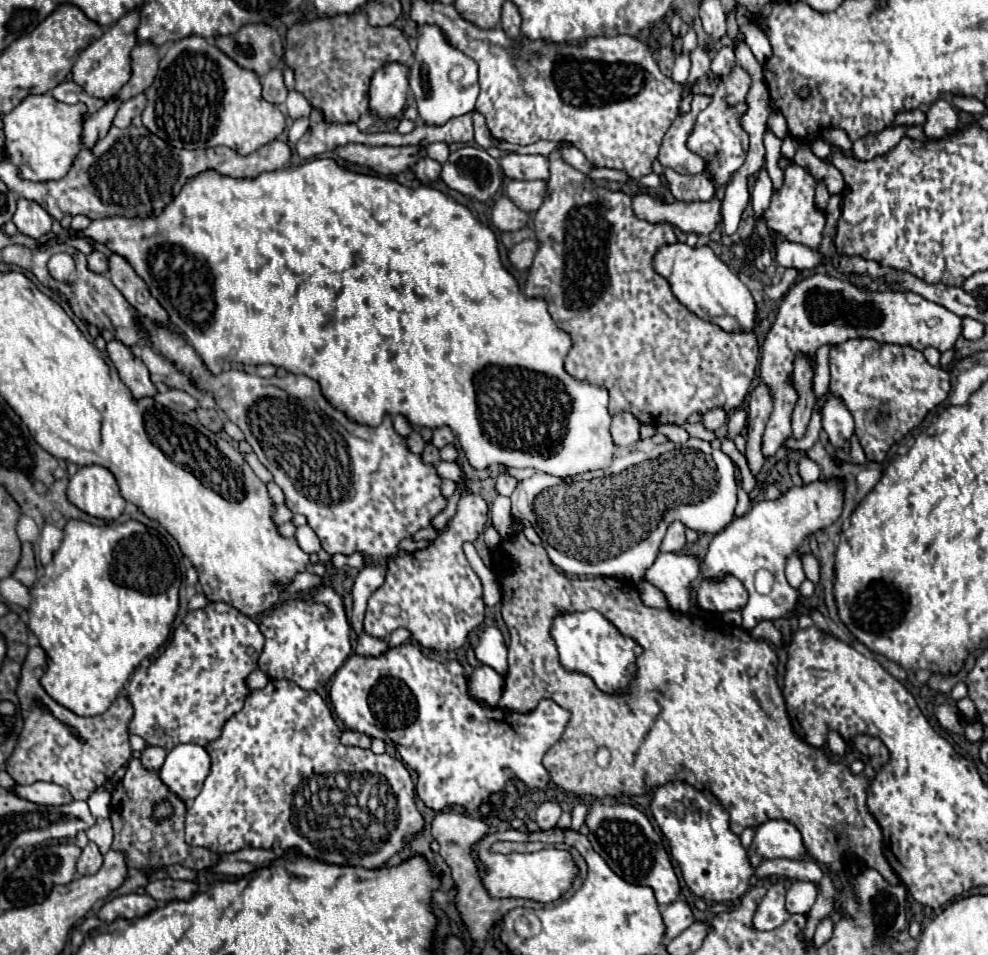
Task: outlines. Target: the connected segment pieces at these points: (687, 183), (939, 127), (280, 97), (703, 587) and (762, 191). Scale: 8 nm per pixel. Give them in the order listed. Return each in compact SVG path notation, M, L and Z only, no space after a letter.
M664 169L664 175L676 201L710 201L716 193L712 181L706 175L678 175L672 169Z
M938 99L934 105L930 105L924 125L924 133L930 139L942 139L948 133L952 133L956 127L958 127L958 113L948 101Z
M270 69L270 73L266 73L262 77L262 97L274 105L280 105L280 103L284 103L286 95L288 95L288 89L284 85L282 71Z
M704 577L696 587L696 603L704 611L724 613L744 607L746 601L748 593L736 577L724 577L722 581L710 581Z
M762 169L760 175L758 175L758 181L754 185L754 191L750 193L750 203L752 203L752 209L754 209L756 221L760 221L762 213L768 209L770 197L772 197L772 181L770 181L766 169Z

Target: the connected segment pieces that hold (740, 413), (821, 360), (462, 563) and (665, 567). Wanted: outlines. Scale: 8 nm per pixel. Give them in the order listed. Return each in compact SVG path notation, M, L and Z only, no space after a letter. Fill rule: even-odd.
M737 408L727 421L728 433L724 438L734 440L746 426L747 412L742 408Z
M822 345L816 351L816 371L814 371L814 393L818 397L824 397L828 393L828 381L830 381L830 369L828 369L828 351L832 345Z
M464 495L458 503L458 511L456 515L450 519L450 525L446 529L446 533L438 535L438 541L434 539L426 549L422 551L414 551L414 553L400 553L398 557L388 561L388 573L386 573L386 581L380 589L376 589L372 593L372 597L368 599L368 607L366 607L366 617L364 617L364 633L368 633L370 637L376 639L388 639L390 633L396 627L404 627L410 631L410 637L414 641L418 641L422 647L428 649L436 649L436 651L456 651L466 643L466 637L472 629L476 629L482 621L484 621L484 601L482 601L482 583L478 579L478 575L474 573L474 569L470 567L464 551L462 551L462 543L464 541L474 541L488 523L488 505L482 497L478 495ZM384 603L398 603L400 605L400 617L392 619L388 615L382 615L382 605Z
M660 553L658 559L654 561L654 565L646 571L646 581L650 581L652 585L656 585L660 591L664 591L670 609L674 611L682 611L688 613L694 607L690 605L690 589L692 583L700 577L700 559L696 555L684 555L684 553Z

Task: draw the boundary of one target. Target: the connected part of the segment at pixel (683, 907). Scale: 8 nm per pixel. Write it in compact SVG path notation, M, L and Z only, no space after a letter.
M674 901L670 905L662 905L662 919L666 923L666 937L674 939L676 935L680 935L686 927L690 927L694 923L694 913L690 903L686 901Z

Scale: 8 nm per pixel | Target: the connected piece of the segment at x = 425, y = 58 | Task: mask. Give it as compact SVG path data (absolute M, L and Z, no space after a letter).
M418 25L416 41L414 65L410 67L410 89L414 91L420 119L426 125L440 127L452 117L472 113L480 91L476 61L454 49L438 25Z

